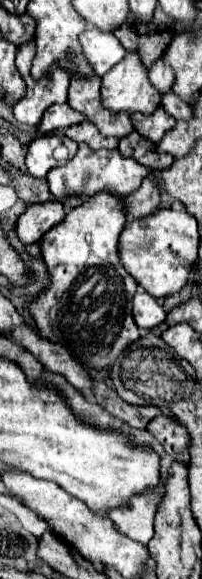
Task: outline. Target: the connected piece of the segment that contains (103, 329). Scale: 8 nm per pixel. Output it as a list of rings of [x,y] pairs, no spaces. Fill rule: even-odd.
[[[100,191],[68,215],[60,201],[46,201],[28,205],[18,219],[18,237],[24,245],[42,239],[42,257],[52,275],[50,287],[30,305],[40,335],[52,343],[64,343],[82,365],[94,369],[108,369],[140,337],[132,319],[132,295],[138,283],[118,259],[118,237],[126,225],[122,203],[118,195]]]

